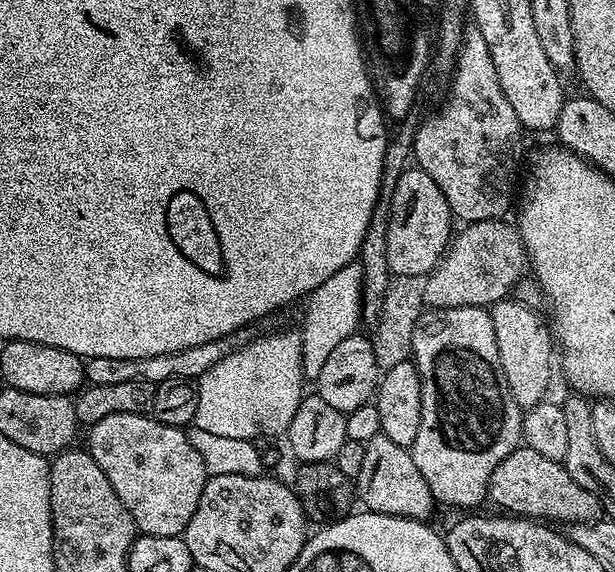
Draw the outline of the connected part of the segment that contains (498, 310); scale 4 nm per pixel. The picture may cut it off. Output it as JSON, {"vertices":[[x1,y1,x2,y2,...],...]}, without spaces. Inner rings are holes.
{"vertices":[[512,297,502,299,492,304,490,314,494,321,494,341,498,341,498,361,502,361,502,373,506,377,506,385,514,397,514,401,521,409,527,409,545,402,549,398,548,386,552,383,552,347,554,337,549,326,539,319,535,310,520,304]]}

